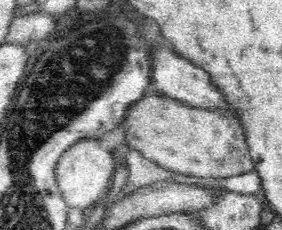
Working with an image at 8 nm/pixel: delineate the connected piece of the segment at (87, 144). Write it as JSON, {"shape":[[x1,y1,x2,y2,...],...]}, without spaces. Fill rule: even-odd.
{"shape":[[86,139,65,150,56,169,57,185,69,208,89,208,108,196,114,178,115,162,109,151,101,148,99,140]]}

